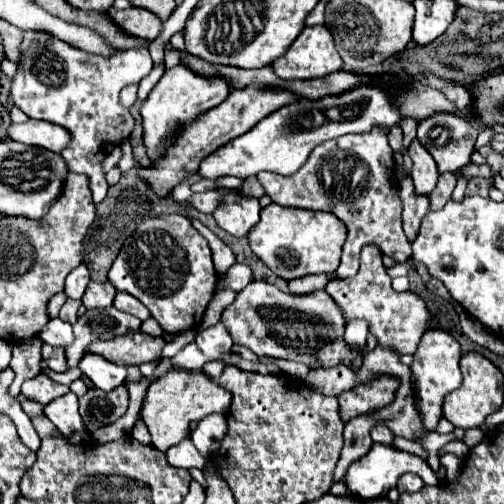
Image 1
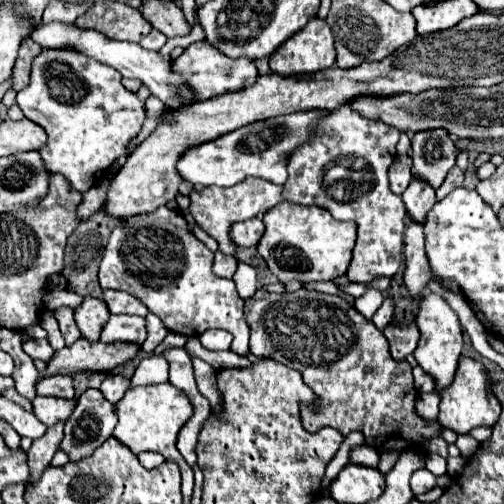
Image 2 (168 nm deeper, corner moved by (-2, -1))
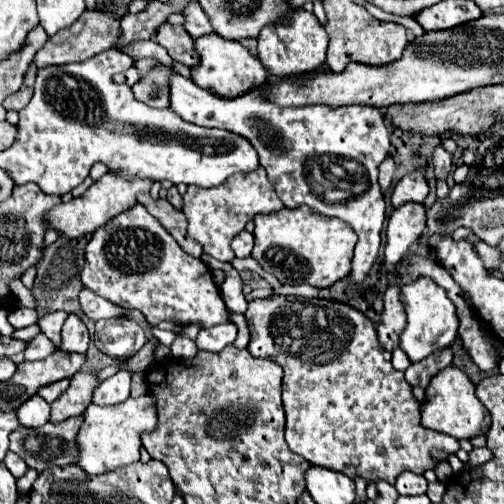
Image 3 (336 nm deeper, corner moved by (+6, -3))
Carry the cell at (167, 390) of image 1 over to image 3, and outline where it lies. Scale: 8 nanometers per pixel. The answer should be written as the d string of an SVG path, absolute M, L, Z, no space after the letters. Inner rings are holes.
M144 393L140 397L128 397L124 403L112 405L112 407L100 407L90 405L84 411L84 423L78 433L78 445L80 445L80 459L78 465L86 473L106 473L114 471L118 467L128 467L136 461L140 461L140 437L144 433L152 433L158 425L158 413L156 413L156 401L152 401L150 393Z

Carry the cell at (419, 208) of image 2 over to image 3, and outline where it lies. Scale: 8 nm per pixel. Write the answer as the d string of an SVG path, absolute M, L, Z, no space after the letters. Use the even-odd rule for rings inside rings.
M422 203L400 205L392 211L386 229L386 247L384 247L384 265L388 273L394 271L394 265L402 261L408 249L420 239L426 229L426 207Z

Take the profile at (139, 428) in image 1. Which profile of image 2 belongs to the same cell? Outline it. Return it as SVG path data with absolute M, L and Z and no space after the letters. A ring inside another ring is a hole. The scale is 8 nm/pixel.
M143 452L138 456L138 459L146 469L156 468L165 461L165 458L156 452Z

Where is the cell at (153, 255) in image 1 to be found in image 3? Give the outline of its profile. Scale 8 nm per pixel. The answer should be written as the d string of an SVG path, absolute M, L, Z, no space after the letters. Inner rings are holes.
M144 205L120 213L92 233L80 277L84 287L96 291L100 297L142 311L150 325L174 321L182 327L198 325L200 329L208 329L220 323L232 323L232 313L222 301L220 289L212 281L208 267L200 259L184 253L176 239Z

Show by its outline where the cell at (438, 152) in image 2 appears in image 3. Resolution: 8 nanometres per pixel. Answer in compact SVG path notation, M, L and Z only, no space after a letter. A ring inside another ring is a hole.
M416 169L416 171L412 171L406 177L402 177L396 183L396 187L392 191L392 205L398 207L398 205L408 203L408 201L422 203L426 199L428 191L430 191L430 187L428 187L428 181L426 181L424 171L422 169Z

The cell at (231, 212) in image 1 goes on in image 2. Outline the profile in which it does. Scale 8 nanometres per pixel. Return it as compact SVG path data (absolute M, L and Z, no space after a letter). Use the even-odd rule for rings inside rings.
M256 217L244 223L236 223L236 227L232 227L232 239L240 247L256 247L262 233L264 233L264 223Z

